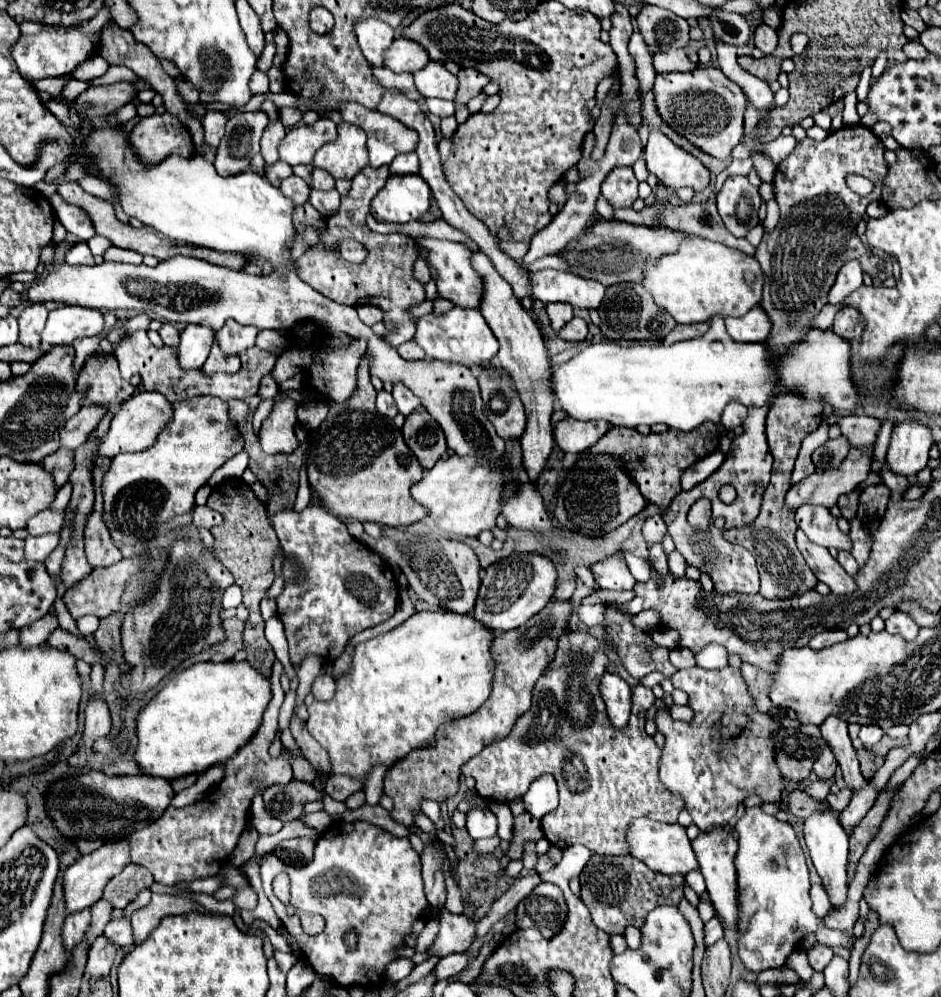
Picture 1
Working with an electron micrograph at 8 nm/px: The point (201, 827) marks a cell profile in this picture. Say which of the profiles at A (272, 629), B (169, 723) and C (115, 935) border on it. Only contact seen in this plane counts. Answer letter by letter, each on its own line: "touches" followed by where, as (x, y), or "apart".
A: touches (281, 663)
B: touches (260, 723)
C: apart

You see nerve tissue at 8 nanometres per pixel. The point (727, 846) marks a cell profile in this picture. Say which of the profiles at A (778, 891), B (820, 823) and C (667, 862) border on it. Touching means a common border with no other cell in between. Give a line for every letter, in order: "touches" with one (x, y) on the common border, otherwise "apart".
A: touches (736, 883)
B: apart
C: touches (694, 855)

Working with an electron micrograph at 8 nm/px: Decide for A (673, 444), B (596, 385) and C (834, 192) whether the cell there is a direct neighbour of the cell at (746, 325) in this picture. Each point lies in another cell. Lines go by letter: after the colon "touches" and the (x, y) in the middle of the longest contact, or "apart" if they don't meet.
A: apart
B: touches (735, 340)
C: touches (768, 320)

